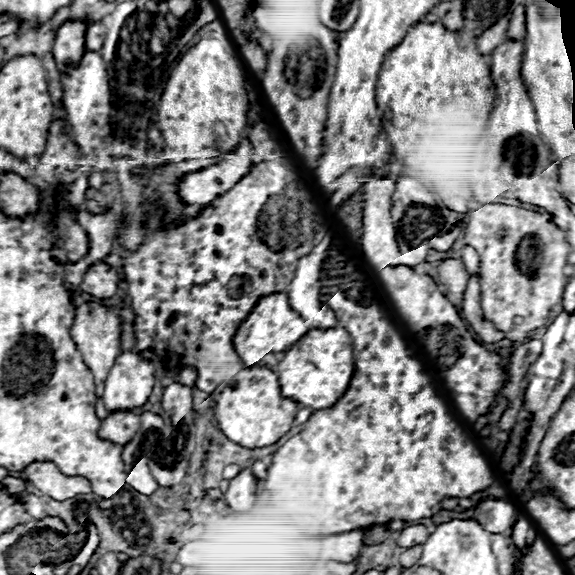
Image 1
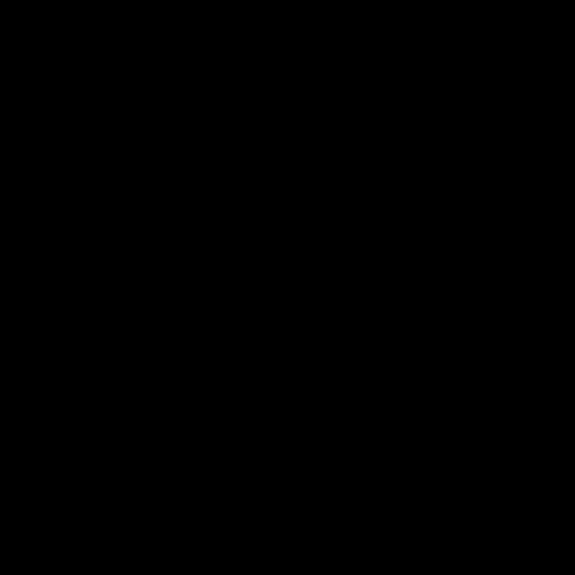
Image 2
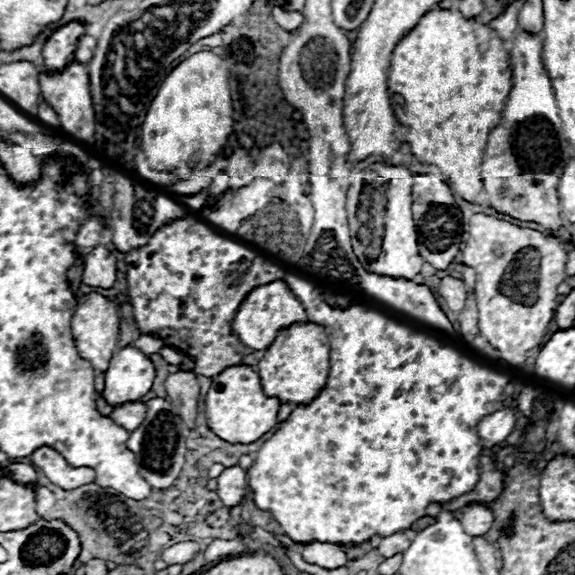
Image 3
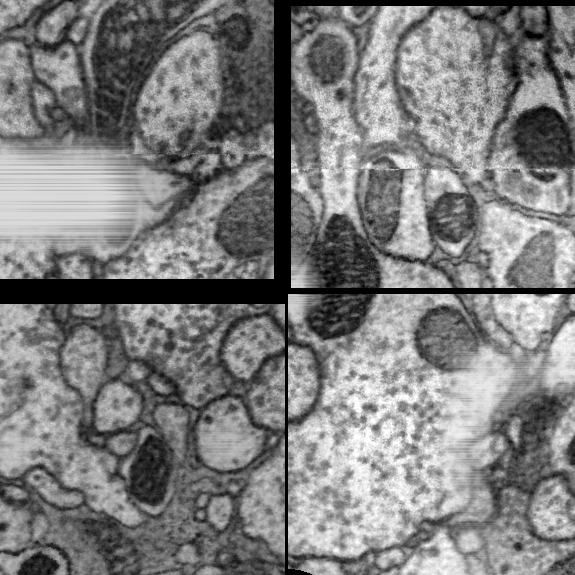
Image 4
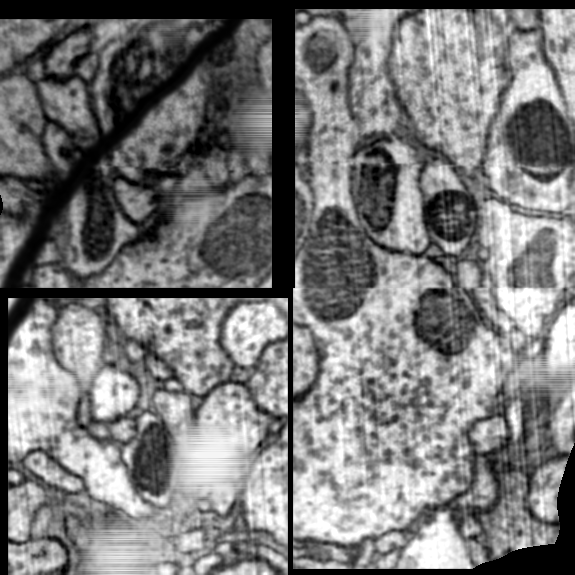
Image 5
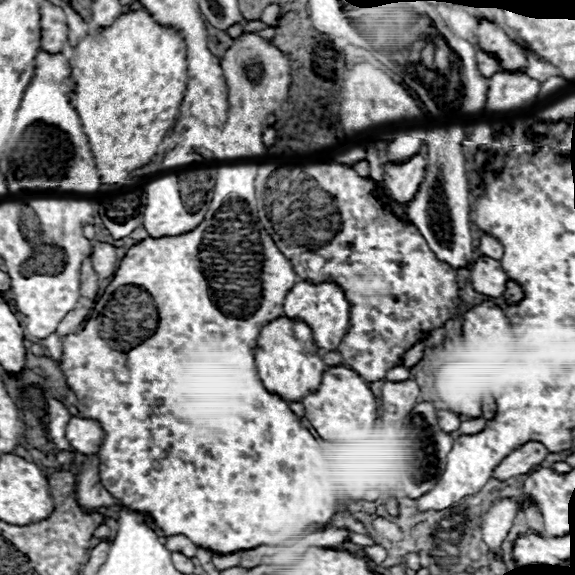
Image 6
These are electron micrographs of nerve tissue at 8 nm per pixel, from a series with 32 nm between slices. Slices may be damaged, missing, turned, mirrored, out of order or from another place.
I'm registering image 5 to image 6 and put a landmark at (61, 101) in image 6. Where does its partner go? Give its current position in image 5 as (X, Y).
(515, 80)

